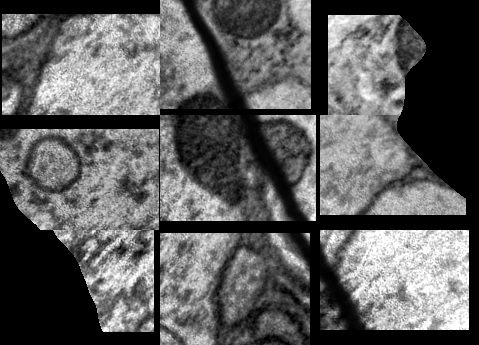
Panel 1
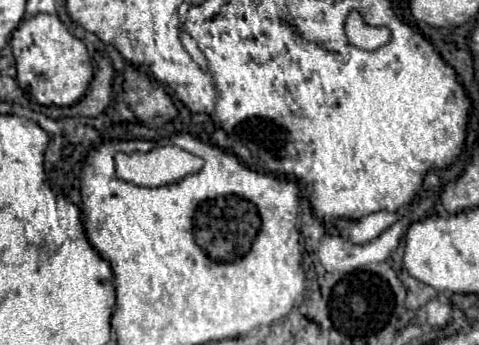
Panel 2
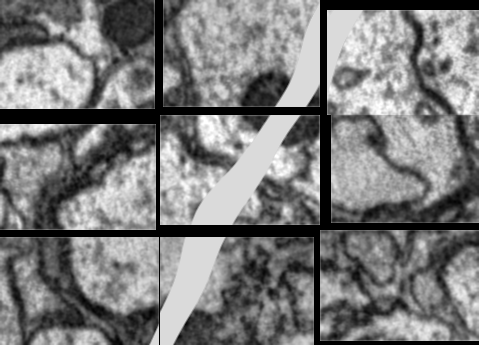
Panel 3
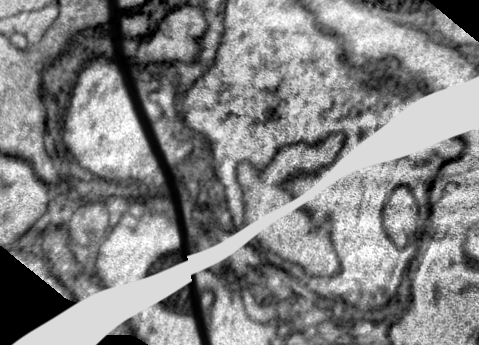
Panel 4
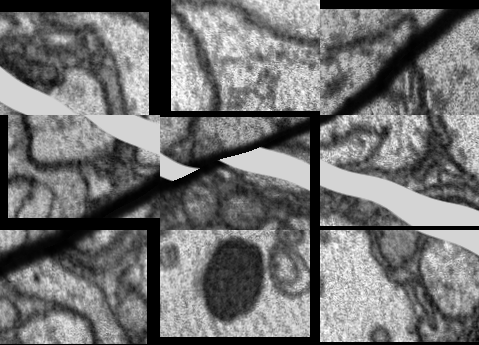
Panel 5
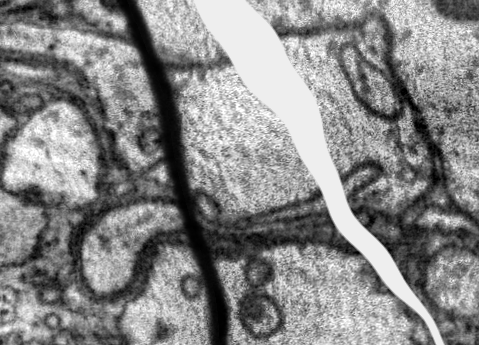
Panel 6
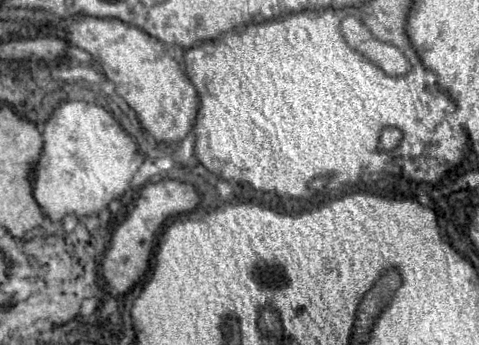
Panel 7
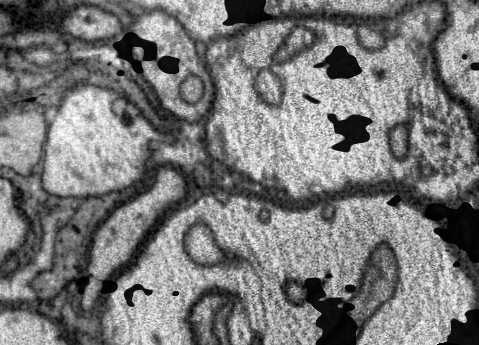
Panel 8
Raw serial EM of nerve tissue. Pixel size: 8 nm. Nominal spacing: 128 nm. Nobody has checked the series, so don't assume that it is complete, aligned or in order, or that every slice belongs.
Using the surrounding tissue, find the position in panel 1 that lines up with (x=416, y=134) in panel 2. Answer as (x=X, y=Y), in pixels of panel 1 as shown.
(x=123, y=57)

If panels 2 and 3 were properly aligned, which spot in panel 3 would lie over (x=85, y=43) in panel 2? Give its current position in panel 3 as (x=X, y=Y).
(x=441, y=307)

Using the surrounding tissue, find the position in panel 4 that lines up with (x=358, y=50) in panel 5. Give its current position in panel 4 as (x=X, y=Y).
(x=381, y=107)

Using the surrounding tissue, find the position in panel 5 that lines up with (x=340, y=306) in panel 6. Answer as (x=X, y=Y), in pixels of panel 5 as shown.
(x=369, y=277)

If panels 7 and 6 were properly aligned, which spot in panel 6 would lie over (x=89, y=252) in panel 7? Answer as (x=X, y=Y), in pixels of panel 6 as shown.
(x=64, y=262)

